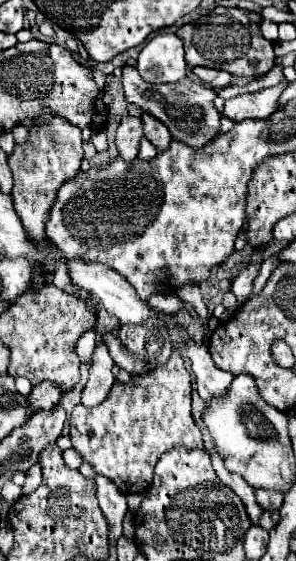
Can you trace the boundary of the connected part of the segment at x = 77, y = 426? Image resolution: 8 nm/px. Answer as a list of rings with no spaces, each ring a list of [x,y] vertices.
[[[172,353],[166,365],[148,371],[146,375],[134,375],[128,383],[114,383],[108,397],[98,407],[84,407],[76,405],[70,417],[70,439],[72,447],[88,461],[96,473],[108,477],[118,485],[118,489],[128,493],[144,493],[146,487],[152,483],[154,465],[164,451],[174,447],[188,447],[188,449],[202,449],[202,433],[196,427],[192,413],[190,413],[190,373],[184,367],[184,359],[180,353]]]

